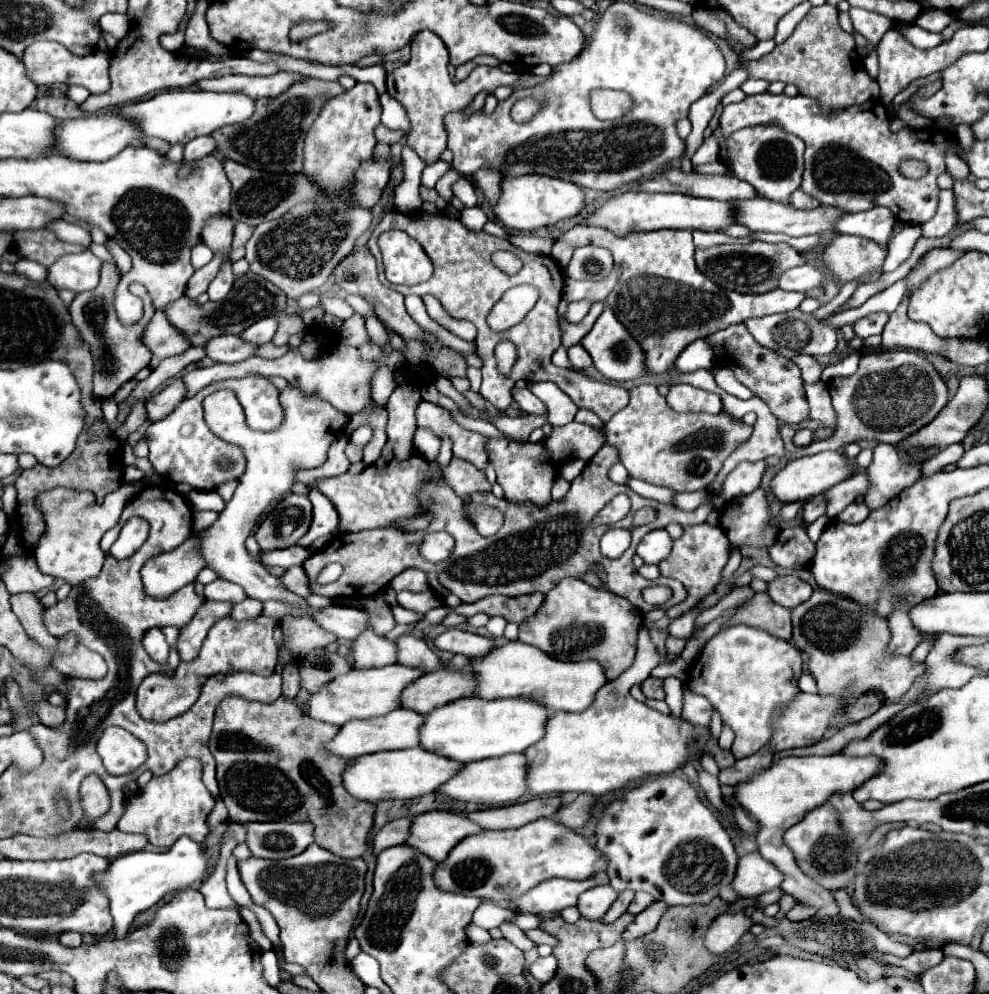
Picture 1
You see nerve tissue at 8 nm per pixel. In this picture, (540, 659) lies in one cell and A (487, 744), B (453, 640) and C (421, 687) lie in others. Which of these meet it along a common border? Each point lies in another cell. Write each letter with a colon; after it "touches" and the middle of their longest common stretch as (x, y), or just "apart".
A: touches (515, 697)
B: touches (483, 654)
C: touches (474, 680)

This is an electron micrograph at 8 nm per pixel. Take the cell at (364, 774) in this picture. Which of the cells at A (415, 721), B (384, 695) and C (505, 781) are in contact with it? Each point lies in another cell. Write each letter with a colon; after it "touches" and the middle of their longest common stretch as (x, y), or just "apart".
A: touches (384, 750)
B: apart
C: touches (449, 778)

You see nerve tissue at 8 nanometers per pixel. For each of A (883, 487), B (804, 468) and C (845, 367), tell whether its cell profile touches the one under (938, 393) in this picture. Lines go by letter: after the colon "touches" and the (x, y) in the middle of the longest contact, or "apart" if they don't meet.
A: touches (887, 443)
B: touches (815, 453)
C: touches (847, 376)

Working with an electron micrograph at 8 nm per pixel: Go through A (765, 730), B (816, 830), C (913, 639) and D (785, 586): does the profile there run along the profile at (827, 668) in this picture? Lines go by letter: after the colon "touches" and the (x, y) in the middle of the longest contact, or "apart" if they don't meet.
A: touches (800, 651)
B: apart
C: touches (888, 642)
D: touches (805, 601)

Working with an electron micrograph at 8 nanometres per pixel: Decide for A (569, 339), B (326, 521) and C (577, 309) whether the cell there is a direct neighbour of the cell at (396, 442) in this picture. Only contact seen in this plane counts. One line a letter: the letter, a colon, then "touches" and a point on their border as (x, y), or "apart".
A: apart
B: touches (324, 495)
C: apart

